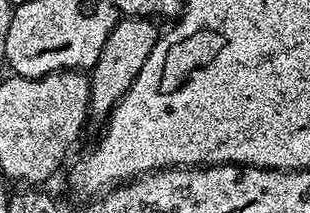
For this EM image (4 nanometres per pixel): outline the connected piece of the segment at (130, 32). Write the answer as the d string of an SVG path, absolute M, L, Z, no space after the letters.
M125 16L118 19L117 24L107 34L107 42L103 42L103 50L99 50L99 58L94 62L89 78L89 116L98 122L108 120L113 108L131 90L135 78L139 78L139 70L143 70L143 62L147 62L147 54L155 46L159 35L152 19L144 16Z

